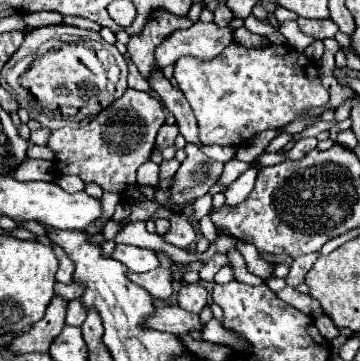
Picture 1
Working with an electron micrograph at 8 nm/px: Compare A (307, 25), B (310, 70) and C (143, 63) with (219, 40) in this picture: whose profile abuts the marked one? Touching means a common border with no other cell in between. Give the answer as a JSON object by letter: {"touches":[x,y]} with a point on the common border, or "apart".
{"A":"apart","B":{"touches":[202,59]},"C":{"touches":[166,37]}}

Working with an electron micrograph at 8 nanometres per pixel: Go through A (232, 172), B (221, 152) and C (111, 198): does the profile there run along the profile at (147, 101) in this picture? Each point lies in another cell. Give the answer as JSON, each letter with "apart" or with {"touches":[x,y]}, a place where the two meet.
{"A":"apart","B":"apart","C":{"touches":[114,190]}}

